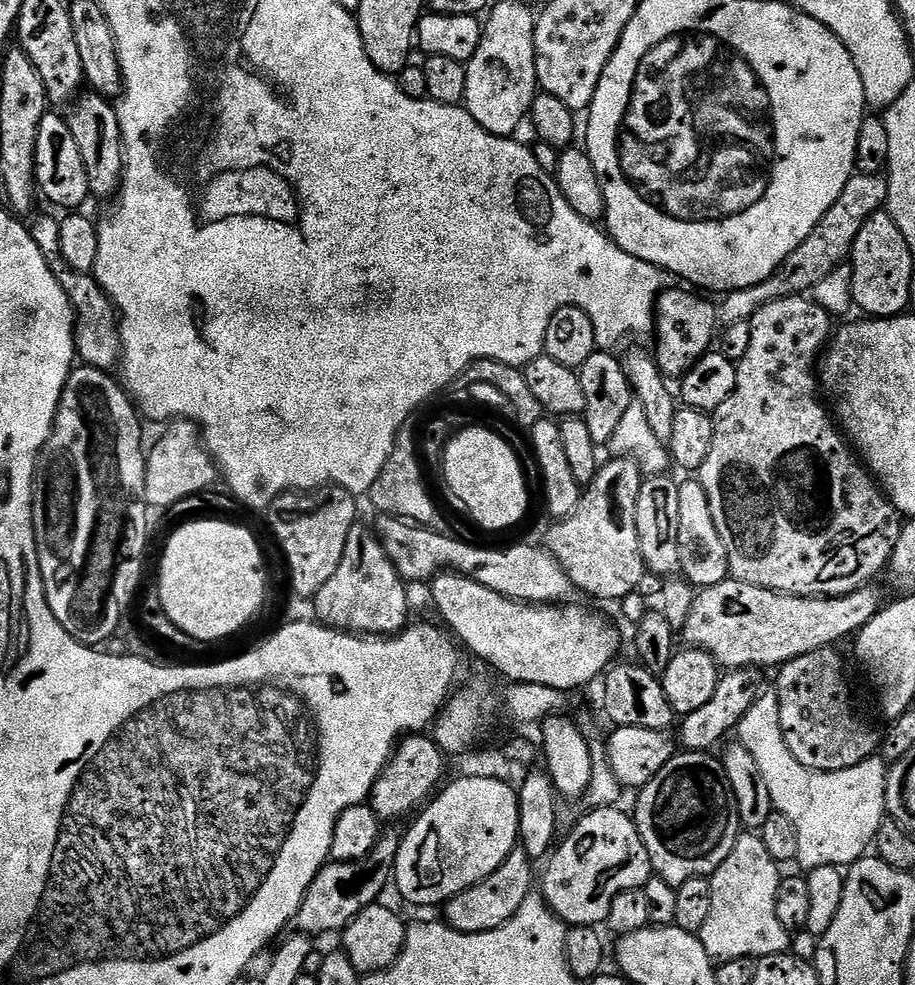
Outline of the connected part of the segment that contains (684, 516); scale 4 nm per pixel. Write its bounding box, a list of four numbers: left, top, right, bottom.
[671,479,729,590]

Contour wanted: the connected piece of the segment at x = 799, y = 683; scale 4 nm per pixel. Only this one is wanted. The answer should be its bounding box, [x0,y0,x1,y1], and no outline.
[775,647,878,772]

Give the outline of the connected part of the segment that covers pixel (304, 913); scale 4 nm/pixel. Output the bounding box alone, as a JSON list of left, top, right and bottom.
[294,835,400,938]

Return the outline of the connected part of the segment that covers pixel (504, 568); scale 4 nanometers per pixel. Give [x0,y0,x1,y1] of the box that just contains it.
[386,523,574,606]

